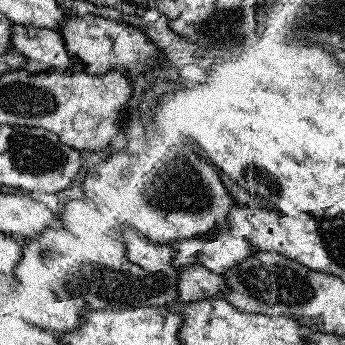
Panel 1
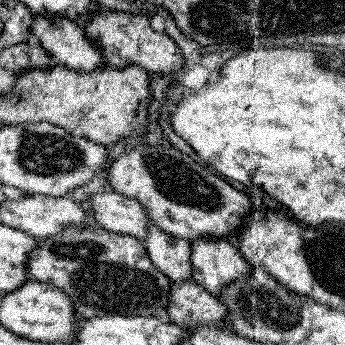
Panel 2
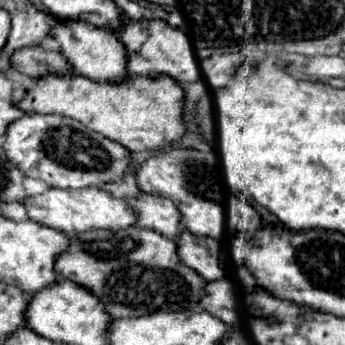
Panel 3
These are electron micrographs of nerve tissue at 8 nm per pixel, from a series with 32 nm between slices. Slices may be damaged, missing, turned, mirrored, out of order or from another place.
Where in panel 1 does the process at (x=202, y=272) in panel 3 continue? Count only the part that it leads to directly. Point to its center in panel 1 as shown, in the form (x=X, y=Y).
(x=156, y=259)

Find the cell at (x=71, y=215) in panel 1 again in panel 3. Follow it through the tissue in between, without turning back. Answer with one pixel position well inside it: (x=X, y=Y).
(x=161, y=214)

